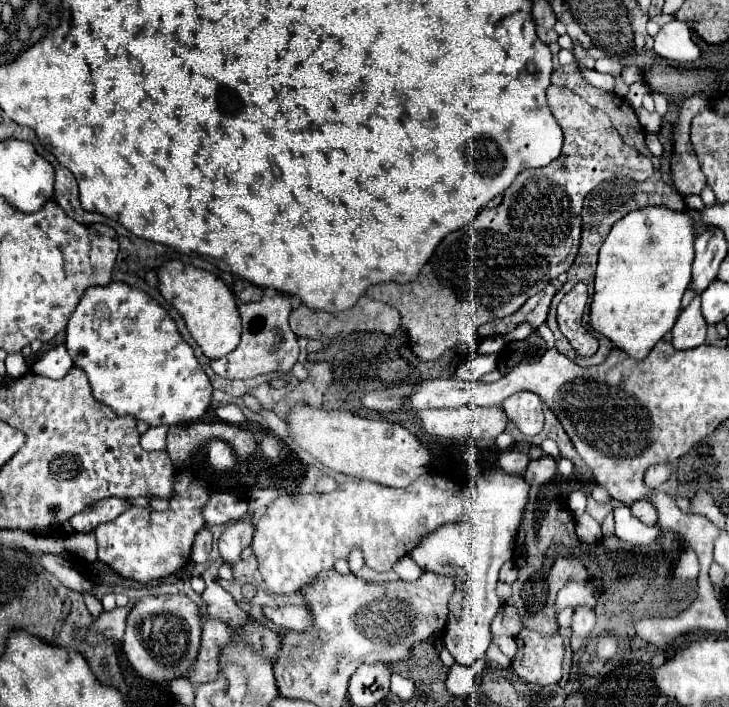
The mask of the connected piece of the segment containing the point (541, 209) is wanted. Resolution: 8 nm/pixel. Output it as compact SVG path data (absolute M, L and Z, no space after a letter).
M553 84L547 88L545 98L551 114L559 122L565 136L561 156L549 166L523 170L505 190L505 198L499 206L483 208L475 216L473 224L451 232L435 250L433 258L425 264L415 282L383 282L367 290L369 298L377 298L399 310L403 318L403 328L409 332L411 348L421 360L435 360L455 344L473 342L477 338L479 326L517 312L517 308L523 306L527 298L541 292L551 280L569 270L581 244L581 206L591 188L615 176L629 176L637 182L643 182L655 172L647 156L639 154L635 148L627 146L621 140L619 132L613 128L609 116L603 110L587 104L579 94L571 92L569 88Z

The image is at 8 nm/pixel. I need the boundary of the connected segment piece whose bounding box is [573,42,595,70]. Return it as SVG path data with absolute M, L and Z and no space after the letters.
M573 42L573 52L575 52L575 58L577 58L585 68L589 68L589 70L593 70L593 68L595 68L595 60L587 54L587 48L585 48L585 46L581 46L581 44Z

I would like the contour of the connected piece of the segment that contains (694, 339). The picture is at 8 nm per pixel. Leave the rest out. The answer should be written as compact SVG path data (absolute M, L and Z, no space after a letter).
M695 296L691 304L679 314L671 330L671 336L673 336L671 342L677 350L689 350L705 342L705 332L707 332L707 324L701 316L701 300L699 296Z

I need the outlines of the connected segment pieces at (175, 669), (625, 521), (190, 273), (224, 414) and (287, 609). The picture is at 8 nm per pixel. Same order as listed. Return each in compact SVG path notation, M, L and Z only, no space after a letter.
M161 594L161 596L143 596L133 604L133 612L127 614L127 630L123 634L123 652L139 676L153 682L167 682L171 678L185 678L187 670L197 658L201 642L201 618L199 608L185 596L179 594Z
M625 504L613 506L613 516L615 516L615 536L625 542L631 542L637 546L647 546L659 536L657 526L649 528L643 522L635 520L635 516L631 516L629 506L625 506Z
M171 260L157 270L157 280L161 296L183 316L189 334L207 358L221 358L235 350L241 340L241 318L237 312L235 296L221 278L179 260Z
M232 404L220 406L215 410L215 412L222 421L230 424L242 424L246 421L241 409Z
M283 606L283 608L261 608L263 616L275 624L293 630L305 630L311 626L311 612L305 606Z

